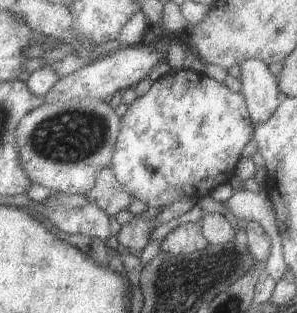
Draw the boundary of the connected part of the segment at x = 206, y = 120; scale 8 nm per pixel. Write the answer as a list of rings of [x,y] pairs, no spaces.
[[[178,68],[169,71],[153,82],[150,90],[137,97],[121,119],[121,130],[113,148],[109,166],[117,180],[147,208],[176,206],[182,198],[198,199],[211,194],[212,190],[229,182],[235,172],[242,152],[255,136],[255,125],[251,122],[247,102],[243,94],[227,87],[201,72]]]

